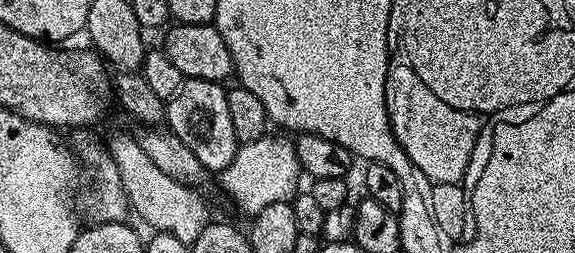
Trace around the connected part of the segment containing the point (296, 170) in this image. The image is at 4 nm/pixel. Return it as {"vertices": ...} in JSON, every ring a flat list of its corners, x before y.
{"vertices":[[266,134,255,142,241,144,219,180,243,211,255,214,263,210,263,206,271,206,271,202,292,201,299,191,297,183,303,180,303,173,292,143]]}

